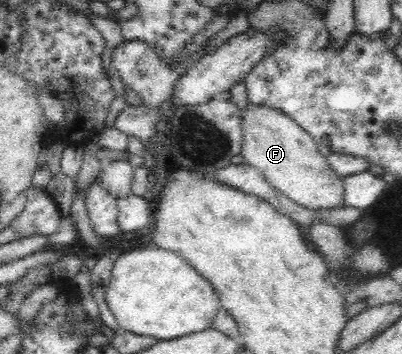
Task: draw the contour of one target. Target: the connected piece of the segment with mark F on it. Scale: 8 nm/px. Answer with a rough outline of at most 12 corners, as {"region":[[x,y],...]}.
{"region":[[241,111],[241,155],[307,209],[343,205],[342,177],[291,117]]}

